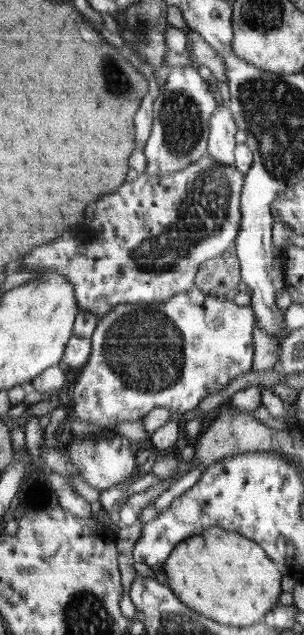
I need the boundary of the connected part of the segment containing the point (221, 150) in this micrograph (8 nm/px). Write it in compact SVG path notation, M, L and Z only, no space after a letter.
M224 104L215 105L214 117L210 118L210 122L208 154L222 165L233 166L233 151L236 147L234 134L237 131L237 125L229 109Z

